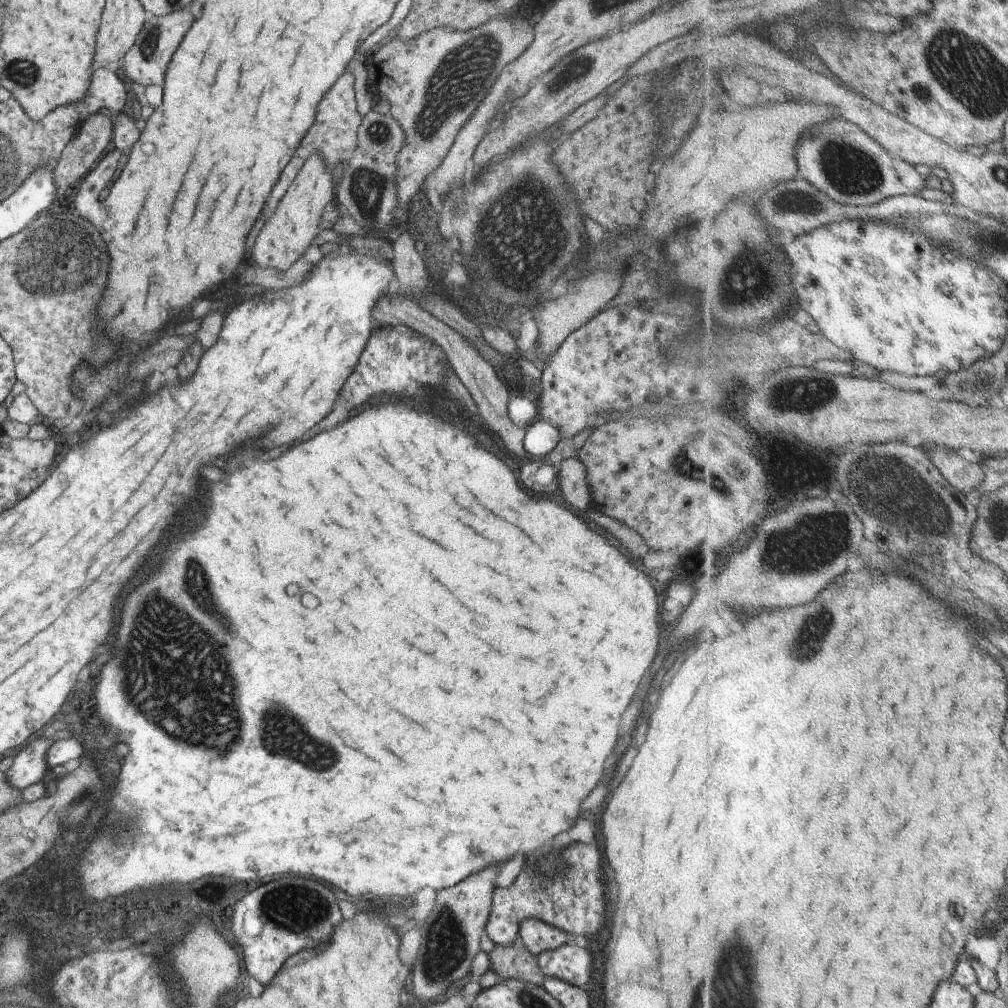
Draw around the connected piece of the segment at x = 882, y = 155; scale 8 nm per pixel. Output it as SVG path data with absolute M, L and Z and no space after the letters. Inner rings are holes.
M835 120L821 124L817 130L815 138L803 140L799 148L799 166L803 176L835 202L868 207L888 197L915 194L922 184L927 187L913 165L895 158L855 123Z

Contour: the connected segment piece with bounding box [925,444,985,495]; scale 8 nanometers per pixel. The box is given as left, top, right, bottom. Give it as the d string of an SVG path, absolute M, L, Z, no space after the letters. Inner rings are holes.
M925 445L929 456L934 460L934 463L942 471L943 476L952 487L955 487L965 495L983 486L983 482L985 482L985 468L982 464L974 464L959 455L955 456L955 454L935 450L933 445Z

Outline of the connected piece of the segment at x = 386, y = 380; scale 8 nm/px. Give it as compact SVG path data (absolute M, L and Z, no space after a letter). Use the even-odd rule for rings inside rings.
M405 324L377 328L371 332L371 338L367 338L355 370L339 392L351 408L359 408L383 394L409 398L423 386L439 386L445 380L445 370L450 369L450 364L445 351L437 343Z

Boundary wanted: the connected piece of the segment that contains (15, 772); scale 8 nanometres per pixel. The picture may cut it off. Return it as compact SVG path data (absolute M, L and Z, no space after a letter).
M35 738L29 740L13 758L11 768L7 770L9 784L20 790L38 783L43 778L45 770L49 769L45 763L45 752L51 746L49 738Z

